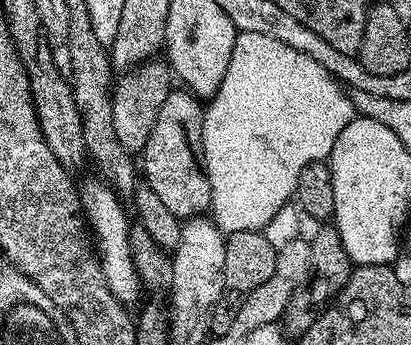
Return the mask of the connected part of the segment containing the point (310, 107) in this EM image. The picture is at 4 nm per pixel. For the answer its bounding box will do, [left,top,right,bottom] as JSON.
[199,31,355,233]

